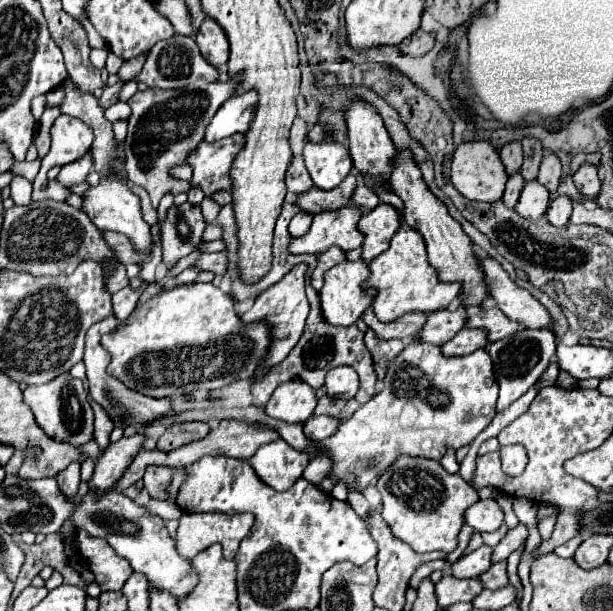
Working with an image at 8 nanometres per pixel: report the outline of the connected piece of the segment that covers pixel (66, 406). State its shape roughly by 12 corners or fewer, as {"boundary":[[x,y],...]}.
{"boundary":[[83,381],[29,385],[23,401],[57,441],[93,439]]}

